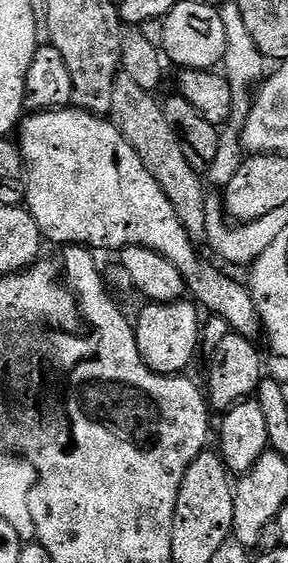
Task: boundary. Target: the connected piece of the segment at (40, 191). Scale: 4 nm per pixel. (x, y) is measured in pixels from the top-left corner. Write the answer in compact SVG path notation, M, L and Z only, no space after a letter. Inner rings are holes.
M67 108L65 110L40 110L31 113L29 116L23 117L20 125L16 130L16 141L18 147L22 149L22 155L26 161L26 200L25 205L30 211L30 215L36 220L36 224L42 230L42 237L47 243L55 242L59 248L67 246L84 246L91 251L98 250L114 250L120 252L129 246L139 246L140 248L152 248L156 252L160 252L160 256L164 256L164 260L169 260L171 264L176 264L176 268L184 276L187 291L192 295L193 301L197 303L203 311L209 312L215 318L223 318L228 320L231 331L245 338L257 339L257 334L263 333L262 317L256 308L254 298L250 294L249 289L245 285L242 286L238 282L233 282L228 275L222 270L217 270L210 262L201 262L198 259L198 250L195 239L184 228L184 224L180 224L180 216L176 214L176 208L172 206L172 200L168 200L168 196L164 194L164 188L160 188L160 184L152 176L152 172L148 172L148 168L144 168L144 160L140 160L140 156L136 152L136 148L132 148L132 144L128 144L128 140L118 131L117 126L109 117L90 114L86 110L77 108Z

